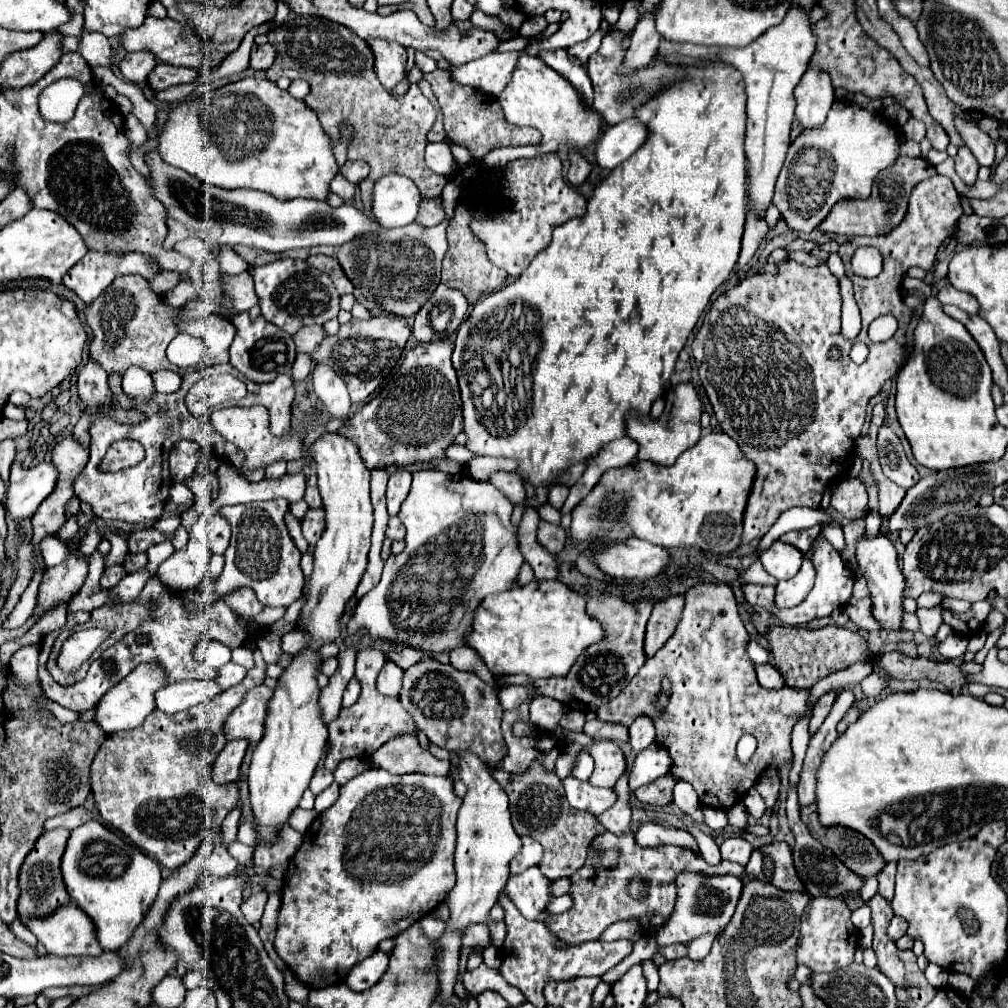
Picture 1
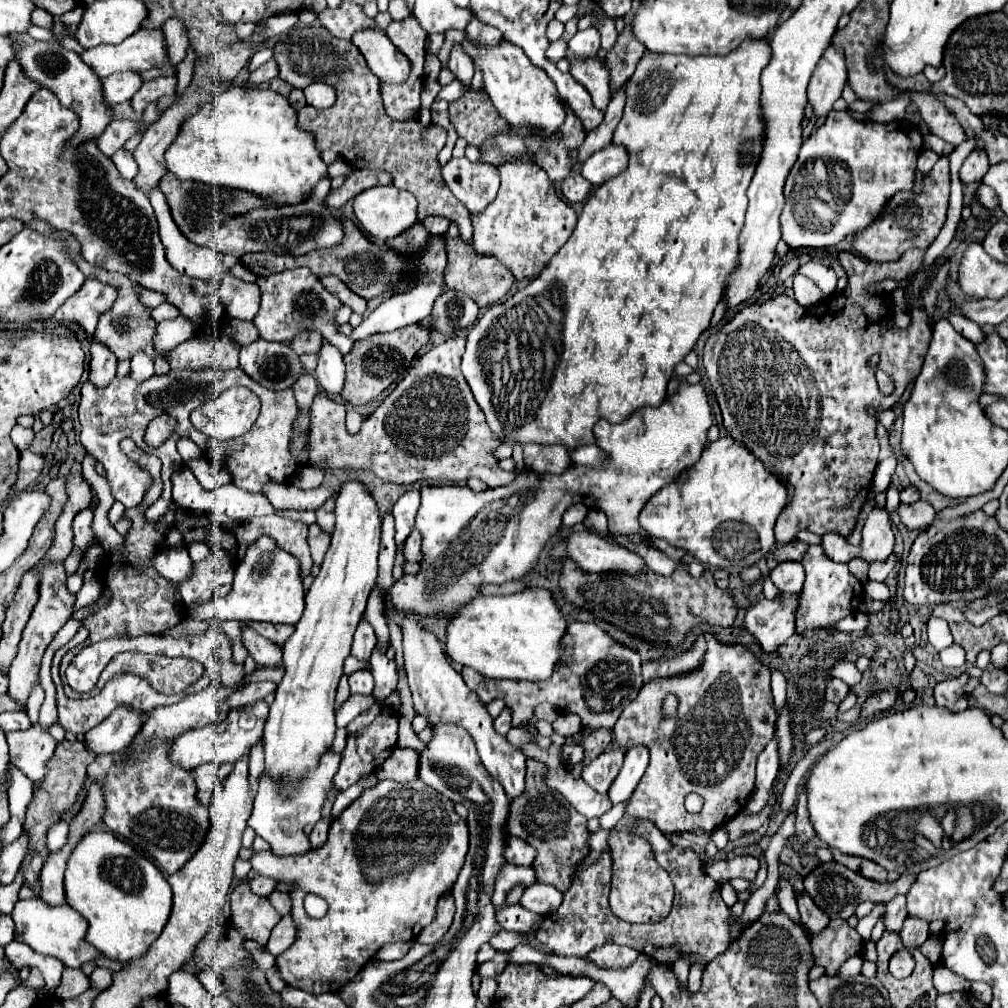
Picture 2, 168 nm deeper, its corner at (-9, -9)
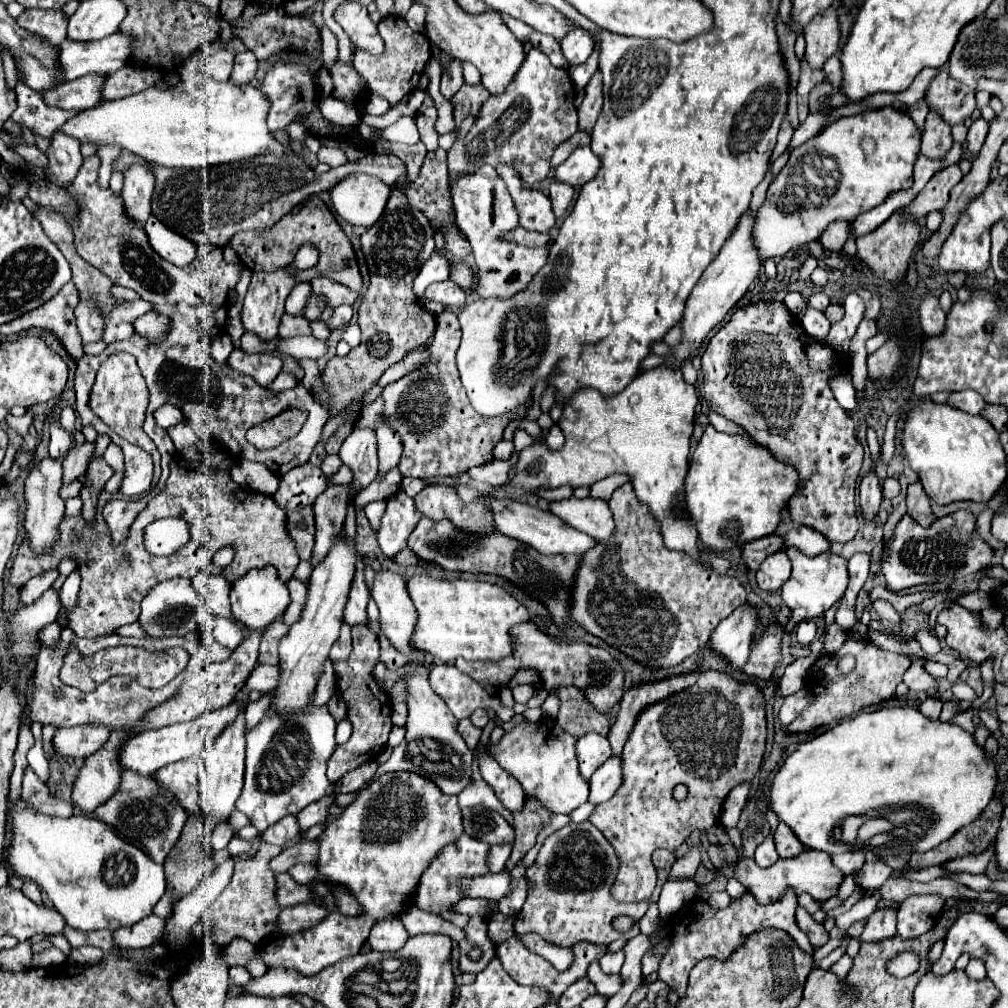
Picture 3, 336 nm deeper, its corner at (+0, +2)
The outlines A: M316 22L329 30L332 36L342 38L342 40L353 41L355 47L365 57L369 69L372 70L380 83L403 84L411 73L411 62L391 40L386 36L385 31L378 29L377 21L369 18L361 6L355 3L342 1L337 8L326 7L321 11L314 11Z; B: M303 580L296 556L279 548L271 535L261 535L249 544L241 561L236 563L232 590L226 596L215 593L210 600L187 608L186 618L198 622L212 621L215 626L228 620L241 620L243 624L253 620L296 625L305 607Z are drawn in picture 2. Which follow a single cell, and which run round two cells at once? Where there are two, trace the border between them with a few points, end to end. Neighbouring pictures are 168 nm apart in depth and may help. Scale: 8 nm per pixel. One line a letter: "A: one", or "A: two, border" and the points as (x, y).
A: two, border (377, 29), (369, 28), (357, 31), (351, 37), (352, 40)
B: one

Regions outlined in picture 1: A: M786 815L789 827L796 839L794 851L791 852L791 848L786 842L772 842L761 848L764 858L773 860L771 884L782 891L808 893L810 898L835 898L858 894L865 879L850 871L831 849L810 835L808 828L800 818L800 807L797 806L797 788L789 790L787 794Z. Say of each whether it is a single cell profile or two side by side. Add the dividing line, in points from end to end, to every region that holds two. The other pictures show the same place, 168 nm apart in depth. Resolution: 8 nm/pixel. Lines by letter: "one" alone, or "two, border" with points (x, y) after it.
A: two, border (793, 852), (793, 867), (805, 891)

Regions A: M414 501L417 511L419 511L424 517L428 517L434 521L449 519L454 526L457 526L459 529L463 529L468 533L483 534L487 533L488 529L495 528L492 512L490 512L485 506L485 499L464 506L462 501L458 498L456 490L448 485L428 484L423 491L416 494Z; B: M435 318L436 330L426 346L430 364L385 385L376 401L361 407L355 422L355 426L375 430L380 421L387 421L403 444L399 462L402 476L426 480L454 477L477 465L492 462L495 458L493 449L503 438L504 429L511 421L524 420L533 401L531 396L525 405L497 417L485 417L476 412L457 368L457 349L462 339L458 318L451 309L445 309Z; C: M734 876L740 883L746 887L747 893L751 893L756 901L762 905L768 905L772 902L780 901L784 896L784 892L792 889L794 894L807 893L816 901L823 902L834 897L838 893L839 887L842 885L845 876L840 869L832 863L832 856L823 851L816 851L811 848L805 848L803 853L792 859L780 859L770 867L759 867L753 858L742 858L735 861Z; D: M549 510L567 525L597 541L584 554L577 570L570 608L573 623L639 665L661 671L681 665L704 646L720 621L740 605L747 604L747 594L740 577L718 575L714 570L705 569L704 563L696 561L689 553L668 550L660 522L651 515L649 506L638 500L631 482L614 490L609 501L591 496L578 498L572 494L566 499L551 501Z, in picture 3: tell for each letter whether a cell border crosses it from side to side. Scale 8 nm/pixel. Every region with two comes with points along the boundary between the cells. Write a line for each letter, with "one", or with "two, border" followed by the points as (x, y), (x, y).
A: one
B: one
C: one
D: two, border (608, 501), (607, 503), (613, 516), (614, 530), (605, 540), (597, 542)

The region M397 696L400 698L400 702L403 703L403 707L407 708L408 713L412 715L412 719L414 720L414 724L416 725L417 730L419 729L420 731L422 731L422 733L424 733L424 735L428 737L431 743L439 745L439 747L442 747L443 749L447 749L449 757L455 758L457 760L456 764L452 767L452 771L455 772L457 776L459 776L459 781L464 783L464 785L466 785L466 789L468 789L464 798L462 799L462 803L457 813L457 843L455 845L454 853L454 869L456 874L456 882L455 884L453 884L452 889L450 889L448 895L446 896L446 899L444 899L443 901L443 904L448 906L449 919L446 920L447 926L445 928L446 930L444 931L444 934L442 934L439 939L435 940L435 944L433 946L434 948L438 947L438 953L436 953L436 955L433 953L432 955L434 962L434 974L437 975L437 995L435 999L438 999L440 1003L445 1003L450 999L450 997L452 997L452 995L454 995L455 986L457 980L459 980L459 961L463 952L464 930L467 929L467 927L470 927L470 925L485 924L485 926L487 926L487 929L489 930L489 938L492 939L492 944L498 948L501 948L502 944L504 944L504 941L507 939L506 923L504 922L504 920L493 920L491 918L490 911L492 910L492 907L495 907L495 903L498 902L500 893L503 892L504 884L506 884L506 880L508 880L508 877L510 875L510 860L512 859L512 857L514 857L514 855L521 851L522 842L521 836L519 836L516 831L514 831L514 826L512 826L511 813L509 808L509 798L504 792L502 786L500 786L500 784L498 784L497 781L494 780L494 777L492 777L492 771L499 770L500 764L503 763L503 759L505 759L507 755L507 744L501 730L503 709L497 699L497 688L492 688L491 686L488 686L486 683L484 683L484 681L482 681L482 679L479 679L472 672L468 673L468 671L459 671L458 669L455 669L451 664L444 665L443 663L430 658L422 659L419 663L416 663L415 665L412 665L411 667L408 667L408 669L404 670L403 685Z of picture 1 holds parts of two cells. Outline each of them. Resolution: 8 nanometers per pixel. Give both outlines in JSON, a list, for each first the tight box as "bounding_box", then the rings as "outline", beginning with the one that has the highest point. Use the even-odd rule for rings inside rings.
[{"bounding_box":[397,658,507,771],"outline":[[[426,658],[404,670],[403,685],[397,696],[400,698],[400,702],[403,703],[403,707],[407,708],[408,713],[412,715],[412,719],[414,720],[414,724],[416,725],[417,730],[419,729],[422,731],[422,733],[428,737],[431,743],[439,745],[439,747],[442,747],[443,749],[447,749],[449,754],[454,750],[468,750],[471,753],[476,754],[481,761],[487,763],[492,771],[499,770],[500,764],[503,763],[503,759],[505,759],[507,755],[507,744],[501,730],[503,709],[497,699],[497,688],[488,686],[486,683],[484,683],[484,681],[482,681],[482,679],[479,679],[472,672],[468,673],[468,671],[459,671],[458,669],[455,669],[451,664],[444,665],[443,663],[435,661],[434,659]]]},{"bounding_box":[433,750,521,1003],"outline":[[[454,750],[449,754],[450,758],[457,760],[453,765],[452,771],[459,776],[459,781],[466,785],[466,794],[462,799],[462,803],[457,813],[457,843],[454,853],[454,869],[456,874],[456,882],[450,889],[443,904],[448,906],[449,919],[446,920],[447,926],[444,934],[435,940],[434,948],[438,947],[438,953],[433,953],[434,974],[437,975],[437,995],[440,1003],[445,1003],[454,995],[457,980],[459,980],[459,961],[463,952],[463,932],[470,925],[485,924],[489,930],[489,938],[495,947],[501,948],[507,939],[507,928],[504,920],[493,920],[490,915],[492,907],[498,902],[501,892],[503,892],[504,884],[510,875],[510,860],[514,855],[521,851],[521,836],[514,831],[511,822],[511,813],[509,808],[509,798],[504,789],[492,777],[492,769],[487,763],[481,761],[478,756],[468,750]]]}]

